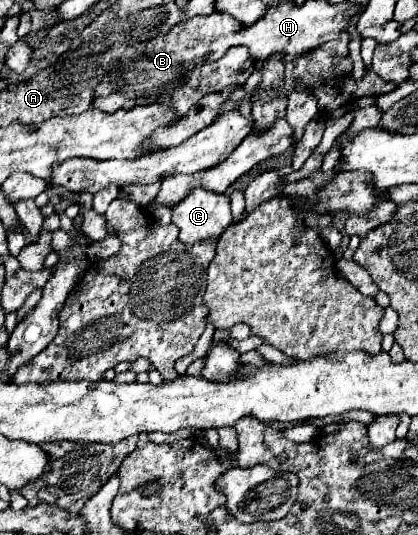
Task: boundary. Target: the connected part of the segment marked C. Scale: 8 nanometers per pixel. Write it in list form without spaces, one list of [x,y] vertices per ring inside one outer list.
[[[194,189],[172,207],[172,223],[180,229],[180,241],[186,245],[222,235],[232,223],[228,195]]]

